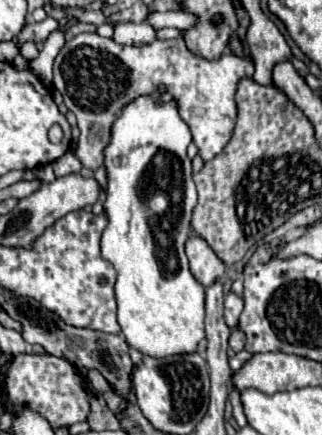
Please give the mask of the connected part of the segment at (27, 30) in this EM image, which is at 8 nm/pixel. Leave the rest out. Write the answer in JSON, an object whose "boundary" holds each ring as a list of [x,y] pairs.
{"boundary":[[[50,16],[44,22],[30,22],[30,24],[24,26],[22,34],[18,34],[16,46],[22,48],[24,42],[34,42],[34,44],[44,42],[56,28],[58,28],[58,22],[54,18],[50,18]]]}

